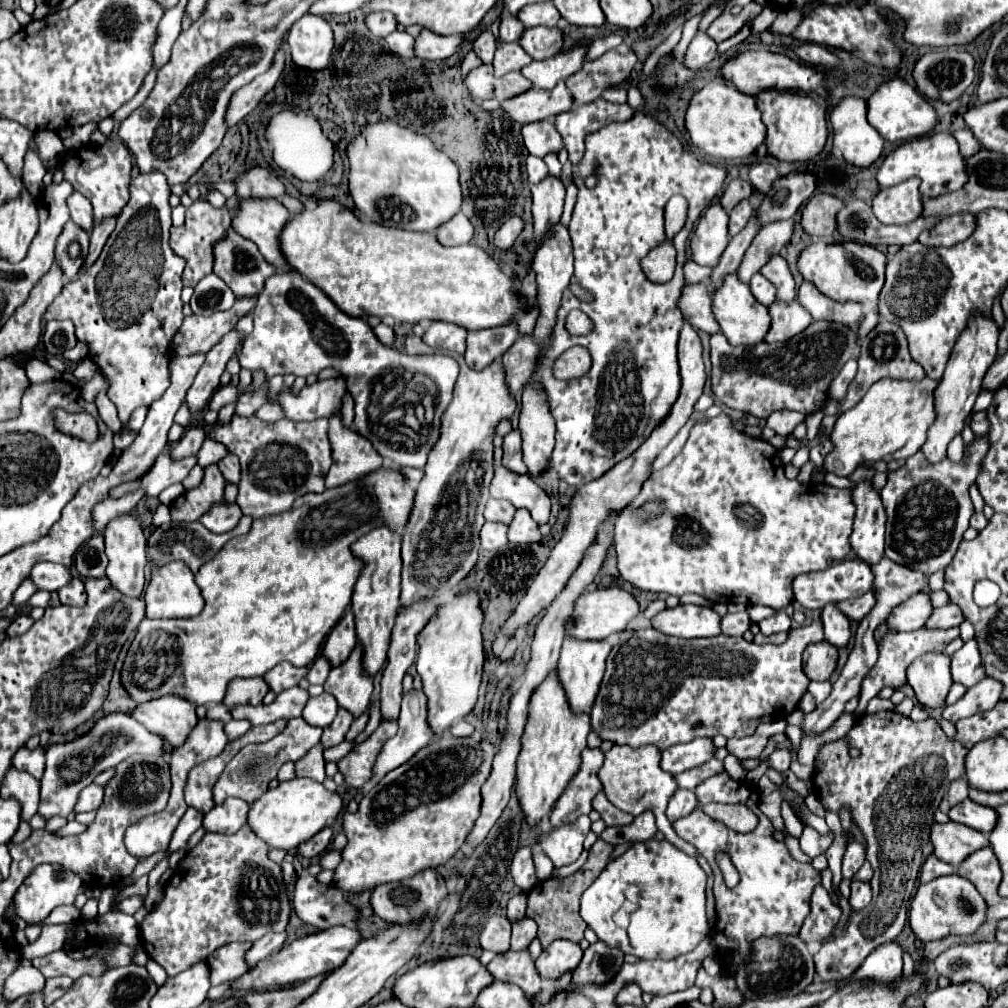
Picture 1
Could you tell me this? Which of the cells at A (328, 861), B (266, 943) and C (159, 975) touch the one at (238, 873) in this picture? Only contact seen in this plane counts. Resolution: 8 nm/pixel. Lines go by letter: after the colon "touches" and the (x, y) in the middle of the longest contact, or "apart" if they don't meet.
A: apart
B: touches (268, 933)
C: touches (160, 966)

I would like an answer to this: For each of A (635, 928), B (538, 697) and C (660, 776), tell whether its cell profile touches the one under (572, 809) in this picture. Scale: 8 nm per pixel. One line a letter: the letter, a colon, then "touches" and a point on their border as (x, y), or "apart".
A: apart
B: touches (568, 781)
C: touches (598, 771)

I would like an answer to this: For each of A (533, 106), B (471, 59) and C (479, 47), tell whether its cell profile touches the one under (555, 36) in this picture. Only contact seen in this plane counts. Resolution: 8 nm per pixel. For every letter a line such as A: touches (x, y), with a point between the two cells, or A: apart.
A: apart
B: apart
C: apart

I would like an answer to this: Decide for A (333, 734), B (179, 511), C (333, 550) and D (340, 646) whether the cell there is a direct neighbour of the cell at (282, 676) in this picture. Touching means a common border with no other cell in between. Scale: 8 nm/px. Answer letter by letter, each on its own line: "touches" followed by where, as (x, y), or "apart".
A: apart
B: apart
C: touches (283, 662)
D: apart

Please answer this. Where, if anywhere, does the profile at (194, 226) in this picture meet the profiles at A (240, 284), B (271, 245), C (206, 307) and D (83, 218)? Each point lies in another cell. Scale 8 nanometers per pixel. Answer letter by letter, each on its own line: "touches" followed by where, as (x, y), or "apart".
A: touches (213, 248)
B: touches (231, 218)
C: touches (202, 277)
D: apart

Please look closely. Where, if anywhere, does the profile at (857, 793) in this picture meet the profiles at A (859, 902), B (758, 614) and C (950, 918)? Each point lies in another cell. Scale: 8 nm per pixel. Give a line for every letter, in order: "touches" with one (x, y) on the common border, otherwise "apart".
A: touches (870, 901)
B: apart
C: touches (910, 899)

